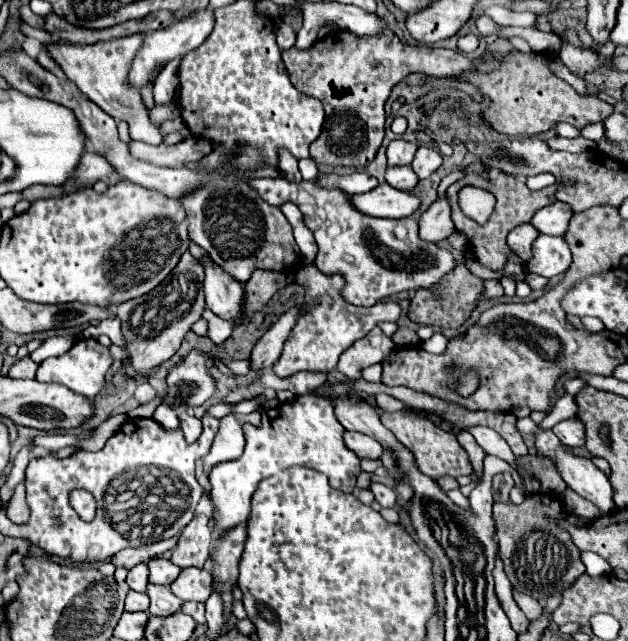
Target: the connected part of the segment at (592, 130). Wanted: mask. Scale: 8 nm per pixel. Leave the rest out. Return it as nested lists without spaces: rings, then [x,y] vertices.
[[[590,124],[582,130],[582,136],[588,138],[588,140],[600,140],[604,136],[604,124]]]

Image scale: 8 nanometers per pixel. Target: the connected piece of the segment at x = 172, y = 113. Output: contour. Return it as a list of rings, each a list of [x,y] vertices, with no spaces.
[[[176,102],[172,104],[156,104],[152,110],[150,110],[150,118],[156,122],[156,124],[162,124],[166,120],[172,120],[172,118],[178,118],[180,116],[180,106]]]

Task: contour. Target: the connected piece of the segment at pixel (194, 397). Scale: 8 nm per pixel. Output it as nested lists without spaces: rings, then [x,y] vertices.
[[[190,350],[190,354],[168,370],[168,396],[162,402],[170,402],[178,406],[180,402],[188,402],[190,406],[204,404],[214,392],[214,380],[206,368],[206,356],[198,350]]]

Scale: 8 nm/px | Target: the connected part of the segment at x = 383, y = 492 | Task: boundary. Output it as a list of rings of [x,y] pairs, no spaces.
[[[372,484],[370,486],[376,502],[382,506],[382,508],[394,508],[396,506],[396,494],[392,488],[384,486],[384,484]]]

